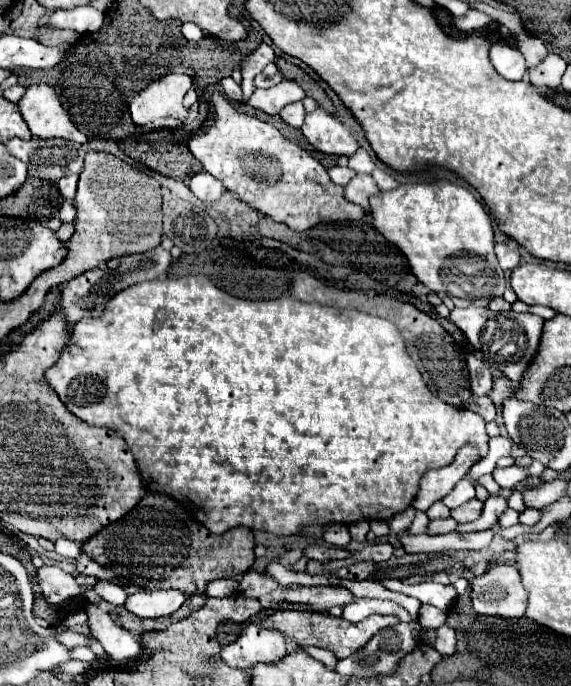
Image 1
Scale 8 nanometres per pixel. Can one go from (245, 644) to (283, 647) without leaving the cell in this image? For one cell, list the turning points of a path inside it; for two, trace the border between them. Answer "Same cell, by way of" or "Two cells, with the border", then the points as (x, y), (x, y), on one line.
Same cell, by way of (264, 644)

